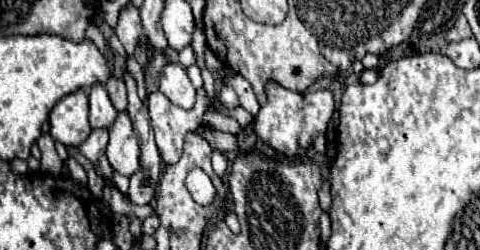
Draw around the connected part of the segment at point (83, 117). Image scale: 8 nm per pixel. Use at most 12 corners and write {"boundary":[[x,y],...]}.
{"boundary":[[76,90],[50,112],[50,134],[64,146],[90,136],[88,94]]}

